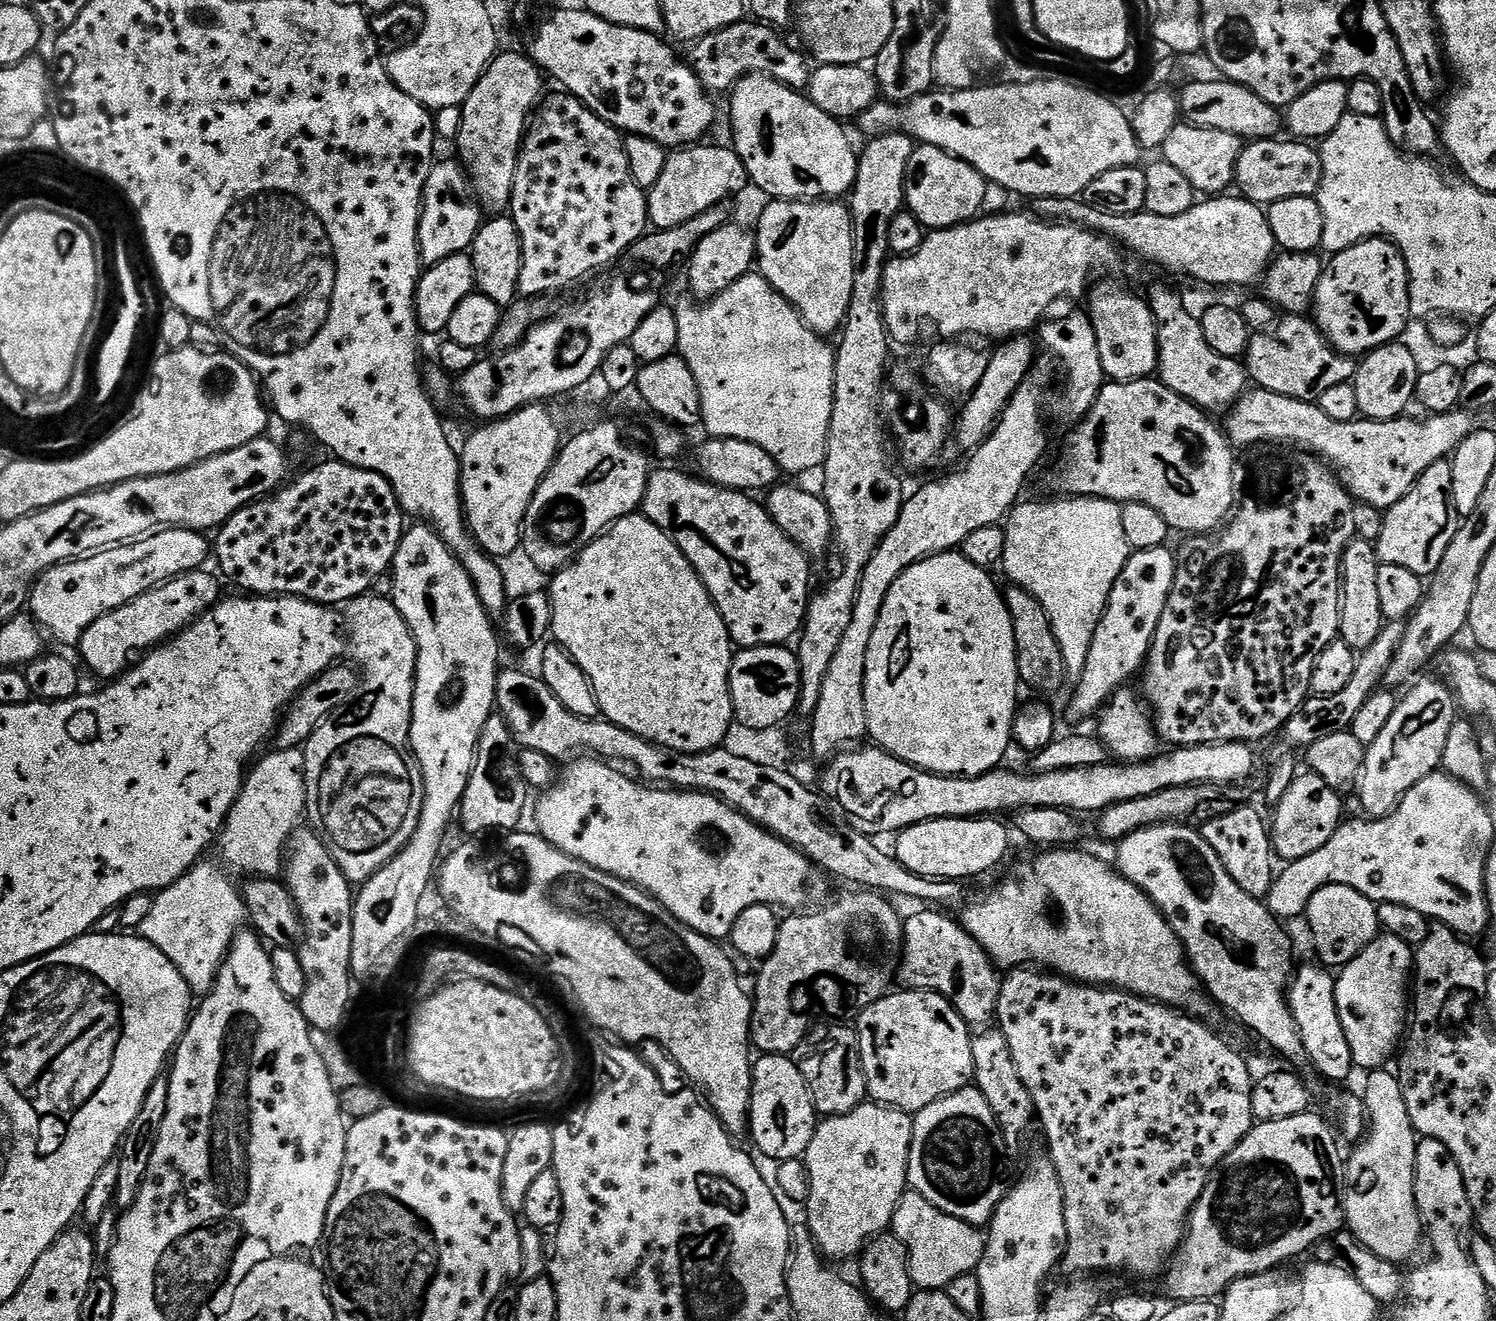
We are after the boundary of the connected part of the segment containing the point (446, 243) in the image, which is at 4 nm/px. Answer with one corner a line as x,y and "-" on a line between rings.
459,159
433,163
430,178
424,187
424,208
420,212
418,240
421,261
431,266
442,262
442,258
468,252
485,220
476,190

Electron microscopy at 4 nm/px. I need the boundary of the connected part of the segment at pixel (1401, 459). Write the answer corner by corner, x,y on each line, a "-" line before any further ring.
1257,386
1245,391
1244,395
1231,405
1230,411
1232,413
1228,416
1228,428
1226,427
1229,444
1237,449
1252,448
1255,444
1276,440
1272,442
1279,442
1284,446
1295,446
1313,456
1318,456
1335,469
1344,487
1361,505
1369,504
1372,508
1380,508
1379,510
1387,510
1399,504
1400,499
1416,485
1417,478
1426,469
1434,466
1434,462
1451,457
1457,446
1474,431
1474,424
1472,424
1474,416
1467,410
1447,412
1441,416
1429,415
1424,418
1428,420
1357,418
1350,422
1334,422
1330,414
1322,414
1319,403
1283,397
1282,394
1270,393

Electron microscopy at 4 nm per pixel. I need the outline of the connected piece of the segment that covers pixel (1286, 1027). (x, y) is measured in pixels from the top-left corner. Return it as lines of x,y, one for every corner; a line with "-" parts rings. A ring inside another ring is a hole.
1184,822
1174,824
1155,824
1149,828
1140,828
1137,832
1132,832
1122,841
1119,841
1116,852
1115,867
1130,882
1134,882
1134,886
1138,886
1151,900
1156,903
1156,909
1164,915
1165,920
1170,922
1170,926
1178,934
1181,942
1184,944
1184,950
1188,957
1188,963
1196,977
1199,978
1201,985
1209,997
1217,1005
1220,1004
1228,1012
1233,1012
1250,1031
1256,1036
1261,1036
1274,1051
1285,1056
1289,1060
1291,1067
1296,1070
1300,1068
1308,1068
1310,1061
1306,1054
1306,1046
1302,1046
1302,1034
1298,1030
1298,1022
1294,1022
1294,1014
1288,1005
1287,991
1290,987
1290,981
1294,975
1294,967
1292,968
1292,940
1288,937
1288,932
1283,923
1268,909
1264,900
1255,900
1250,894
1246,894
1246,890
1242,890
1242,886
1238,886
1238,882
1234,882
1234,878
1230,878
1230,874
1226,874
1226,866
1222,866
1222,862
1218,858
1218,854
1214,854
1212,847
1205,842
1203,835
1199,831
1196,832

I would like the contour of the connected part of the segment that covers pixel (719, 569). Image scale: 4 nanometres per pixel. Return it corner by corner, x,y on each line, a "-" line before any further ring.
660,466
660,468
651,473
648,477
648,485
646,486
646,494
642,505
642,515
650,522
654,522
654,526
658,526
658,530
662,530
667,536
673,540
678,546
678,550
682,550
682,554
686,554
686,558
690,562
690,566
694,566
694,570
702,578
702,582
707,586
708,592
712,596
712,601
718,606
718,610
722,614
722,618
728,627
728,633
732,639
733,645
737,649
741,648
757,648
758,646
770,646
778,644
781,646
789,643
788,639
792,635
801,631
805,616
808,615
808,602
810,599
810,591
808,592
808,583
812,580
812,572
808,569
810,563
809,557
799,544
794,543
787,534
782,531
776,523
768,516
768,509
763,503
755,504
751,495
743,492
733,492
731,488
719,488
717,484
710,484
703,478
697,478
695,475
687,476
684,472
671,472
671,467

